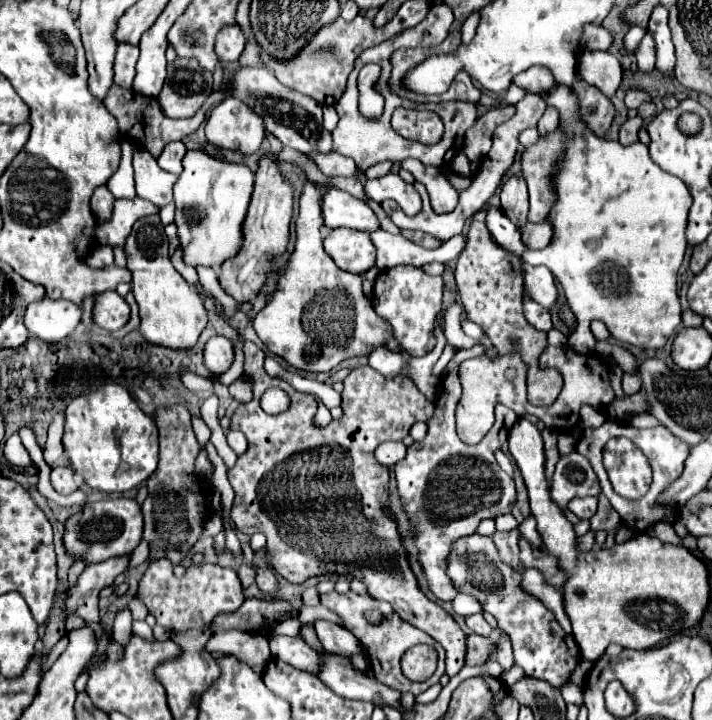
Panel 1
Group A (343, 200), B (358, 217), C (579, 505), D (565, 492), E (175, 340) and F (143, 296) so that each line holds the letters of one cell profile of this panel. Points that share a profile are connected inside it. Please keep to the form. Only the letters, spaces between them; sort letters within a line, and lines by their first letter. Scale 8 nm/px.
A B
C
D
E F

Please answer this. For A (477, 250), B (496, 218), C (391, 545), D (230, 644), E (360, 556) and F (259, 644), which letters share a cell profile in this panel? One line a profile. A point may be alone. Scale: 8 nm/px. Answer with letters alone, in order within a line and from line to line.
A
B
C E
D F

